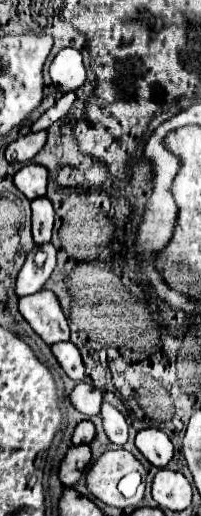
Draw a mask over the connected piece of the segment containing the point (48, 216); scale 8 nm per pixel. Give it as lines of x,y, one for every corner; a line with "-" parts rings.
36,198
32,202
32,236
38,246
50,242
52,226
54,226
52,202
48,198

